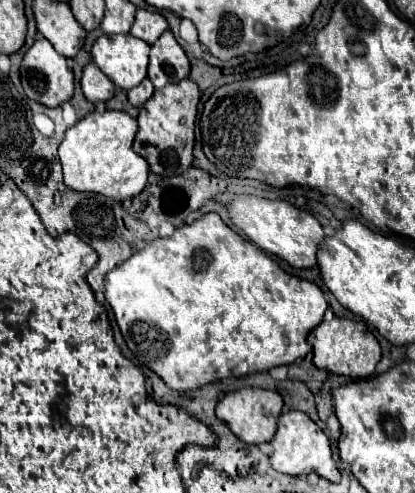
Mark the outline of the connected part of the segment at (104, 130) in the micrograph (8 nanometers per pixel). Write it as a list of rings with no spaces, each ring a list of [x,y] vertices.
[[[106,110],[102,114],[92,112],[76,122],[76,126],[66,130],[66,136],[58,148],[64,184],[74,192],[94,192],[118,202],[136,198],[144,190],[148,178],[146,160],[132,150],[136,132],[136,120],[118,110]]]

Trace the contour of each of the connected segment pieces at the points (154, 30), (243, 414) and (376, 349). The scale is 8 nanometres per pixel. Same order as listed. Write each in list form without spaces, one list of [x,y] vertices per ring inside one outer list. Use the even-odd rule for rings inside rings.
[[[138,10],[130,34],[148,42],[148,44],[154,44],[162,36],[162,32],[166,32],[166,30],[168,30],[168,22],[162,14],[148,12],[148,10]]]
[[[240,388],[228,392],[216,406],[216,416],[246,444],[270,442],[276,432],[276,420],[282,412],[282,396],[276,390],[266,388]]]
[[[334,318],[332,322],[322,322],[308,336],[308,342],[314,348],[314,364],[316,368],[328,370],[332,374],[342,374],[350,378],[368,378],[374,374],[376,364],[380,362],[380,344],[374,334],[366,328],[364,322]]]

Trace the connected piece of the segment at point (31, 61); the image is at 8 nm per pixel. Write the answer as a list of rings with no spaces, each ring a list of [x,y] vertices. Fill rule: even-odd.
[[[42,36],[24,54],[20,72],[22,72],[22,88],[24,88],[26,96],[34,102],[40,102],[40,104],[48,106],[48,108],[56,108],[56,106],[68,102],[74,94],[74,74],[68,68],[66,58],[62,54],[58,54],[54,50],[54,46],[48,40],[44,40]]]

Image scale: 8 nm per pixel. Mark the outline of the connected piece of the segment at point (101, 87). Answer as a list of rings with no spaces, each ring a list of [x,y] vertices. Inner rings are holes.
[[[90,62],[84,68],[80,84],[82,84],[82,92],[84,92],[86,100],[92,102],[92,104],[108,102],[114,96],[114,92],[116,92],[114,84],[108,80],[108,76],[94,62]]]

